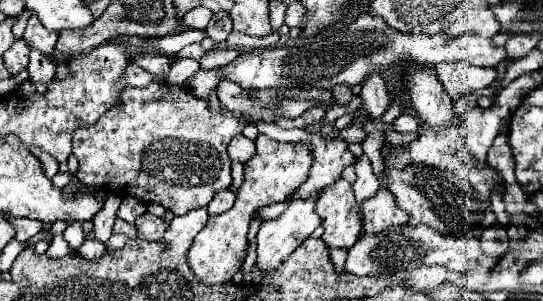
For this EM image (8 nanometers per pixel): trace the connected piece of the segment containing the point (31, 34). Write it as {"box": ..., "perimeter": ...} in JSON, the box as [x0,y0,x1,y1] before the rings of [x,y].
{"box":[24,16,58,56],"perimeter":[[[30,16],[28,26],[26,26],[26,32],[24,32],[24,42],[26,42],[30,48],[36,48],[36,50],[40,50],[44,56],[50,56],[50,54],[54,52],[56,40],[58,40],[58,32],[46,30],[46,28],[40,24],[40,20],[36,20],[36,16]]]}

